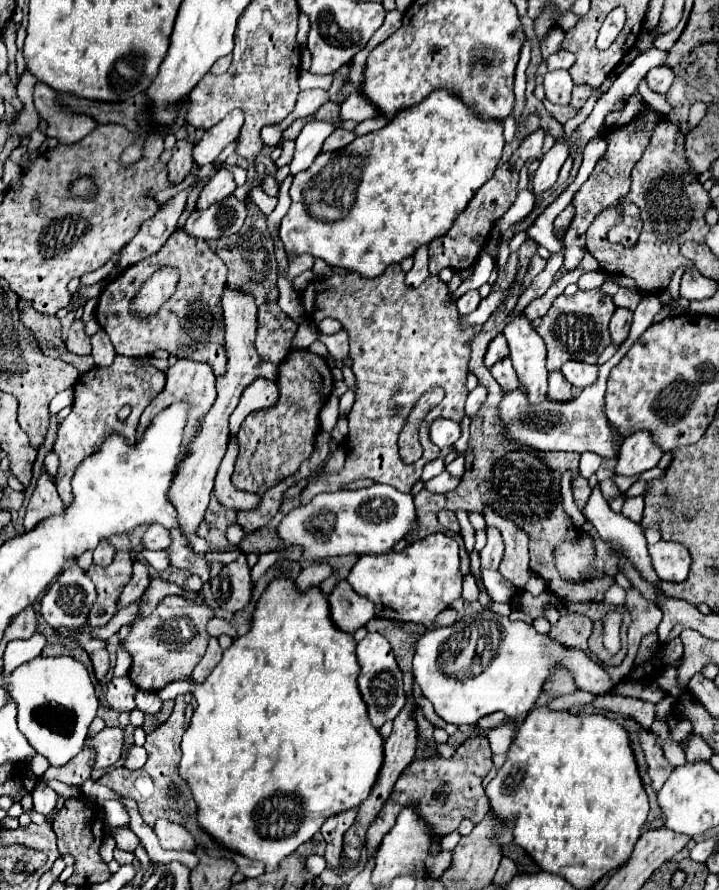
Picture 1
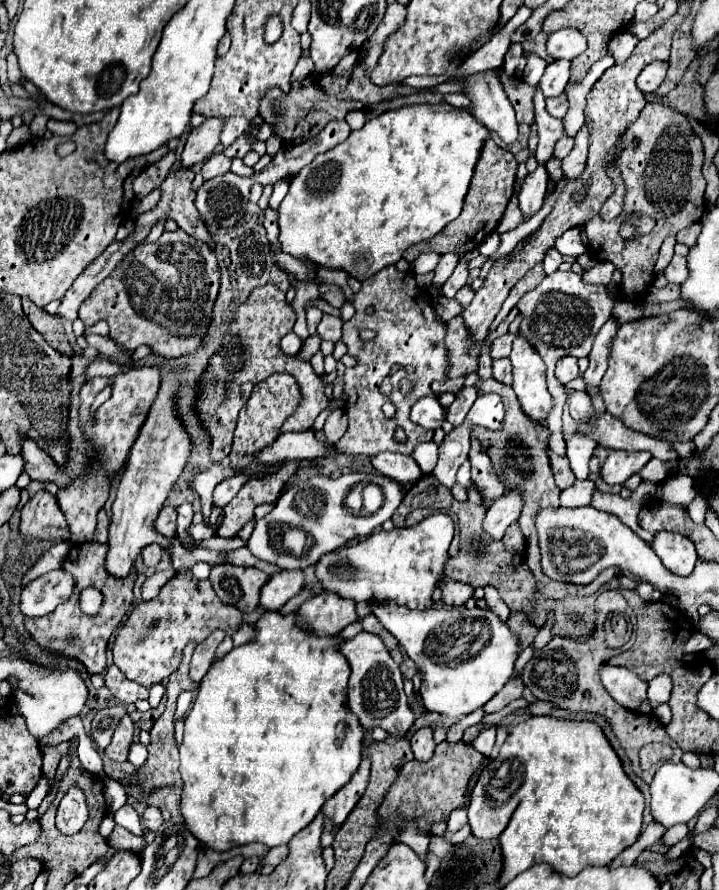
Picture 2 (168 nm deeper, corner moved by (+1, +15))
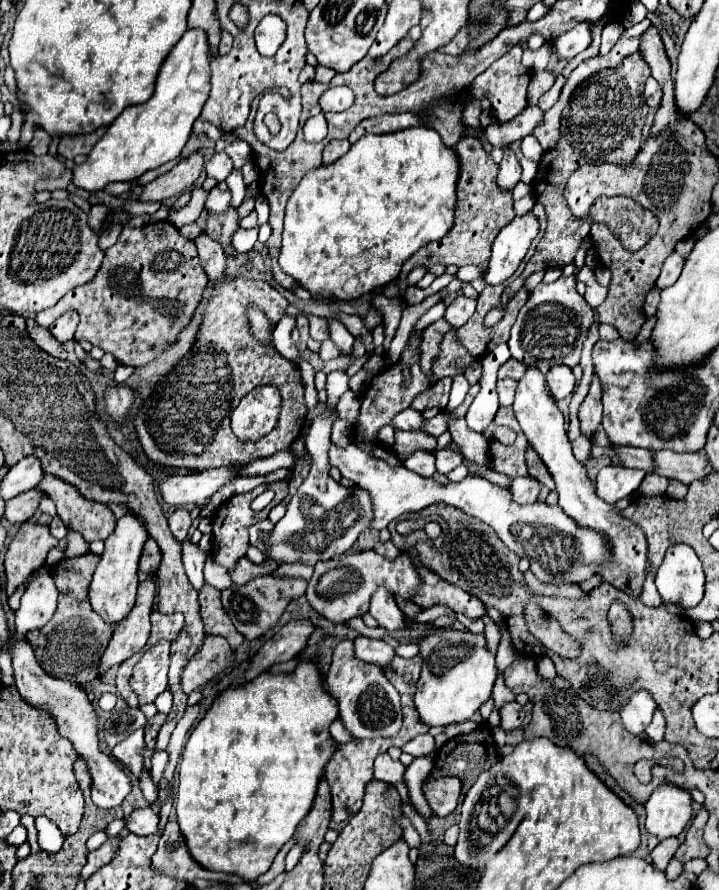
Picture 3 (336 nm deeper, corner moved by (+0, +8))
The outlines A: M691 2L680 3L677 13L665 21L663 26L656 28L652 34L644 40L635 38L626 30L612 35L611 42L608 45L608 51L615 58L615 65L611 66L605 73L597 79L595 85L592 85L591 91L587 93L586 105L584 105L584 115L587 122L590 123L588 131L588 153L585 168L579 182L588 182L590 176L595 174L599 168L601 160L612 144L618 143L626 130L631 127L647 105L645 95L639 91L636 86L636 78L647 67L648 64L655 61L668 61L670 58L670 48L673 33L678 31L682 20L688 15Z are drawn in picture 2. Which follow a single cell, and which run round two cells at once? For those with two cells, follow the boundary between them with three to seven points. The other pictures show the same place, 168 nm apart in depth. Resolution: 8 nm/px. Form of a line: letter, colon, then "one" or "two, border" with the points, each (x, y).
A: two, border (639, 41), (622, 62), (615, 64)

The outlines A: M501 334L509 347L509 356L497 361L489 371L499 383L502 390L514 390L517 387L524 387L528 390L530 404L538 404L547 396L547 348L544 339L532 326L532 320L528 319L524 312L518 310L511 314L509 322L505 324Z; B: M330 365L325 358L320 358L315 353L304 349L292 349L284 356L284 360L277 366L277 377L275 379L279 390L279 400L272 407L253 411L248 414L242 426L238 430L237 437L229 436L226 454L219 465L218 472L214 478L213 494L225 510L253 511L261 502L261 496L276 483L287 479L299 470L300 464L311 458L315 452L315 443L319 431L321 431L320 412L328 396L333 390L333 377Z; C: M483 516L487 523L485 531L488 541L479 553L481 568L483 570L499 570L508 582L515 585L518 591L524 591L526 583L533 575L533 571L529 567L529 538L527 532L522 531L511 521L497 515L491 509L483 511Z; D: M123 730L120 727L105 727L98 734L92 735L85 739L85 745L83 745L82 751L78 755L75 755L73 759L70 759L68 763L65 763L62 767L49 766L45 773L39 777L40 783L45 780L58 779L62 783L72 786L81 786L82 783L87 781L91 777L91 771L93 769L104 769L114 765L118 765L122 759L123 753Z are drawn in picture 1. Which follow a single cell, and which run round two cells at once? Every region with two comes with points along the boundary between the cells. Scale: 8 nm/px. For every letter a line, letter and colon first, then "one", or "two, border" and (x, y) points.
A: two, border (509, 356), (515, 371), (521, 385)
B: two, border (237, 437), (238, 453), (230, 475), (230, 481), (238, 489), (260, 496)
C: two, border (487, 527), (494, 526), (501, 534), (504, 544), (504, 552), (499, 562), (499, 569)
D: two, border (83, 748), (86, 747), (92, 751), (93, 768)

